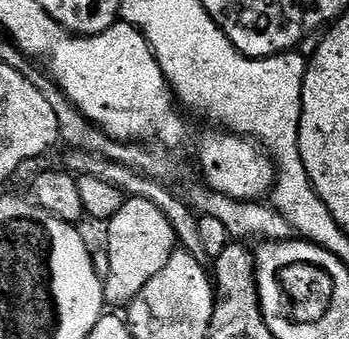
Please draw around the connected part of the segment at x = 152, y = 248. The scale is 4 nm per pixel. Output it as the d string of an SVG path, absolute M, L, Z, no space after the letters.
M124 199L121 210L106 225L107 263L105 265L105 279L103 280L103 298L108 305L120 304L126 306L131 303L141 290L145 290L145 282L154 278L169 262L172 252L176 251L177 241L173 226L169 226L169 218L153 206L153 202Z

